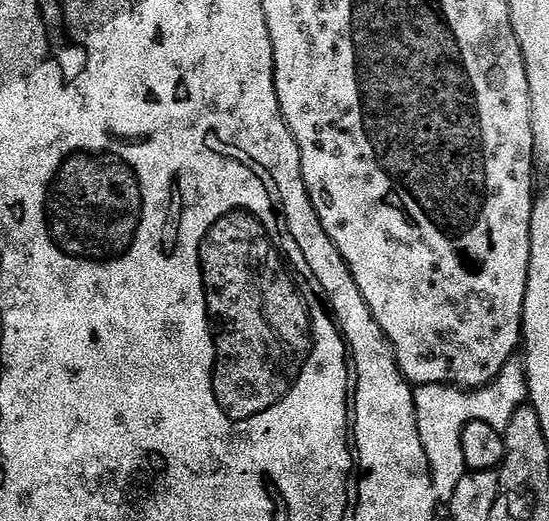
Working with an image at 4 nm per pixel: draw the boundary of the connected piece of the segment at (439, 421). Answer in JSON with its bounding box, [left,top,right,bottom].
[414,357,529,501]

